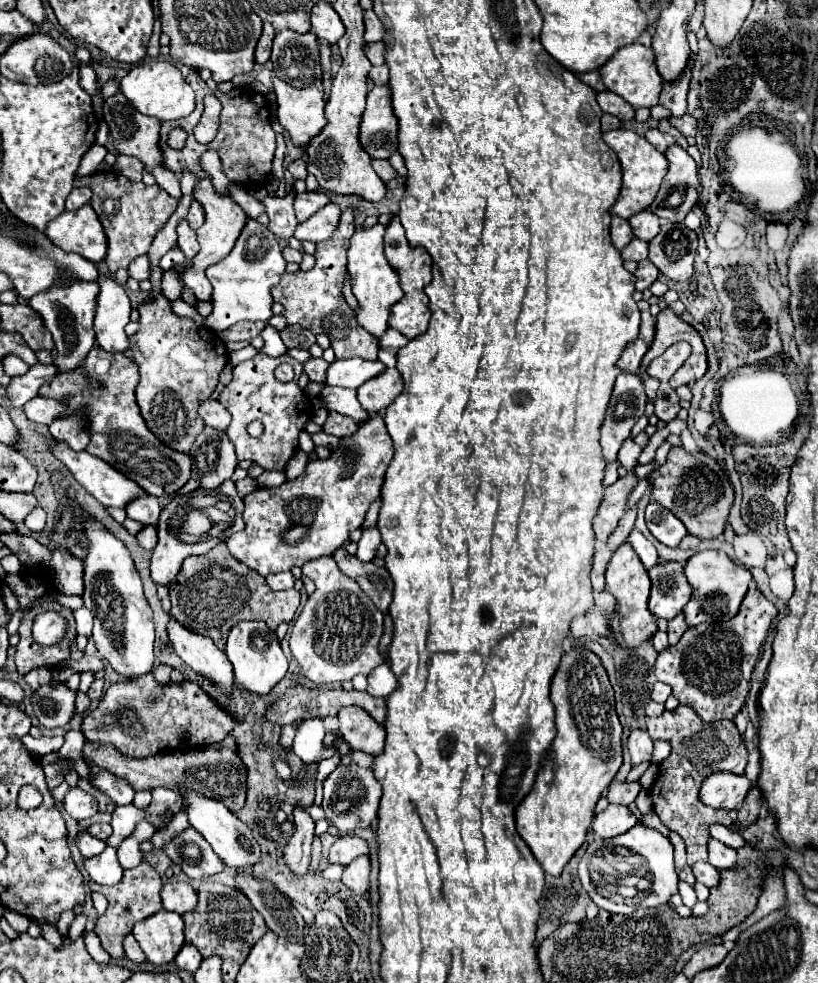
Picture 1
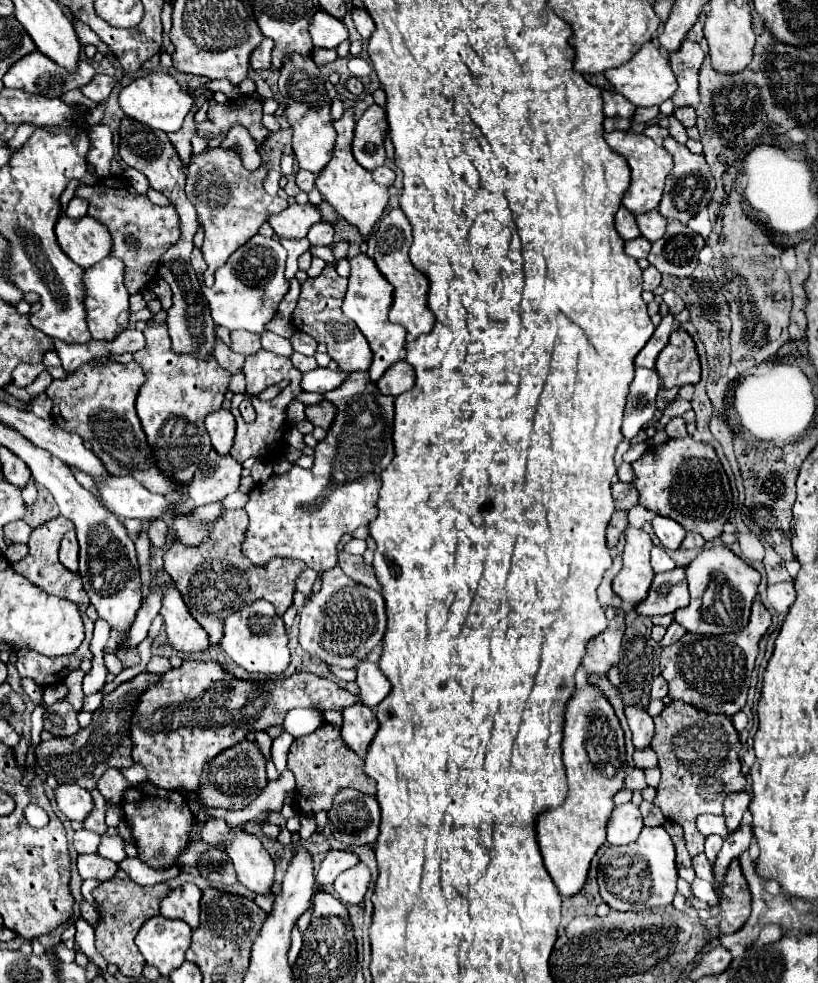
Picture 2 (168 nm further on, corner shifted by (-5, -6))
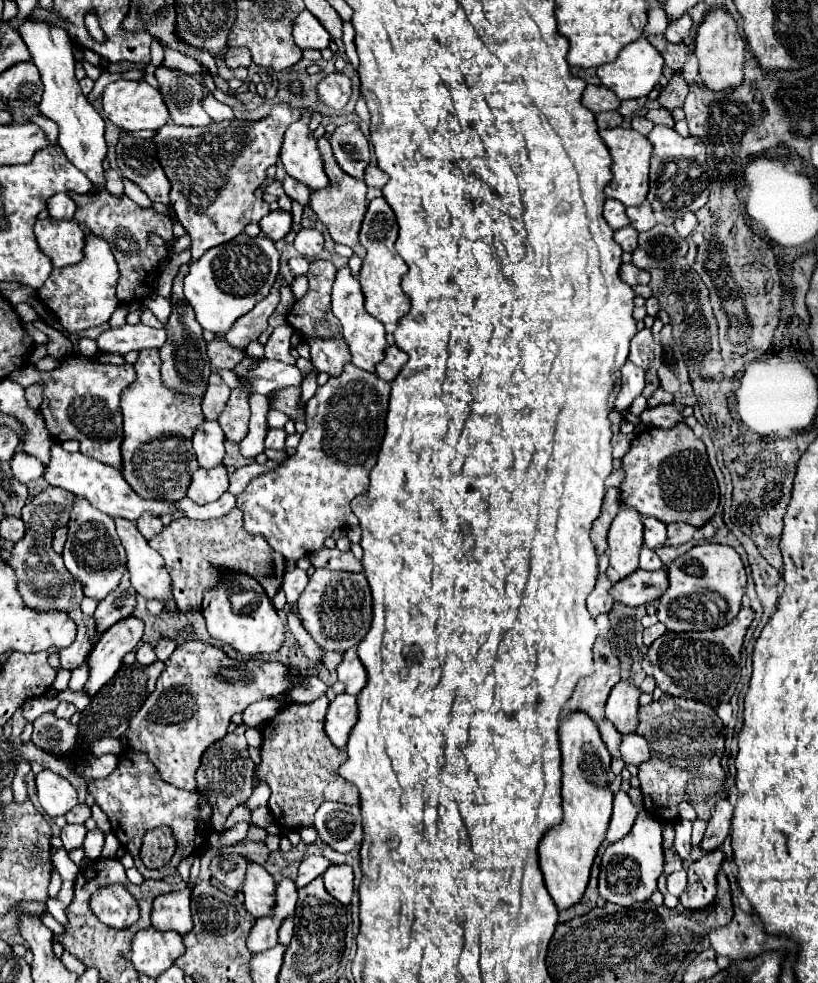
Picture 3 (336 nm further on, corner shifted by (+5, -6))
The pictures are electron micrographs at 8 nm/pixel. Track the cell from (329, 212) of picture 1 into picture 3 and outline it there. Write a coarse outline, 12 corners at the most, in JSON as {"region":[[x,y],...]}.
{"region":[[299,229],[295,249],[309,259],[323,253],[317,229]]}

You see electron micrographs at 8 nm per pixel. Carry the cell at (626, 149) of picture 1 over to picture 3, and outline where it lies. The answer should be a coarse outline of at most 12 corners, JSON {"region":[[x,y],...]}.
{"region":[[623,127],[599,131],[613,177],[605,195],[625,207],[649,191],[647,137]]}

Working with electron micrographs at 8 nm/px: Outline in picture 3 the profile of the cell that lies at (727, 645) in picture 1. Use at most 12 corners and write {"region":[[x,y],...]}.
{"region":[[753,609],[725,627],[663,633],[643,671],[709,707],[735,693]]}

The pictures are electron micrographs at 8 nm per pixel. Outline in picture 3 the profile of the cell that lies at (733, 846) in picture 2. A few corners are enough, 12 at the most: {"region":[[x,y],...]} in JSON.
{"region":[[723,853],[699,857],[687,869],[679,895],[685,909],[705,909],[715,899]]}

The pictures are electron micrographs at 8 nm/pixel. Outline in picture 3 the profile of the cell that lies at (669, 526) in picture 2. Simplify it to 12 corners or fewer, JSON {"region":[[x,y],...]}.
{"region":[[653,517],[645,519],[645,547],[665,545],[665,523]]}

